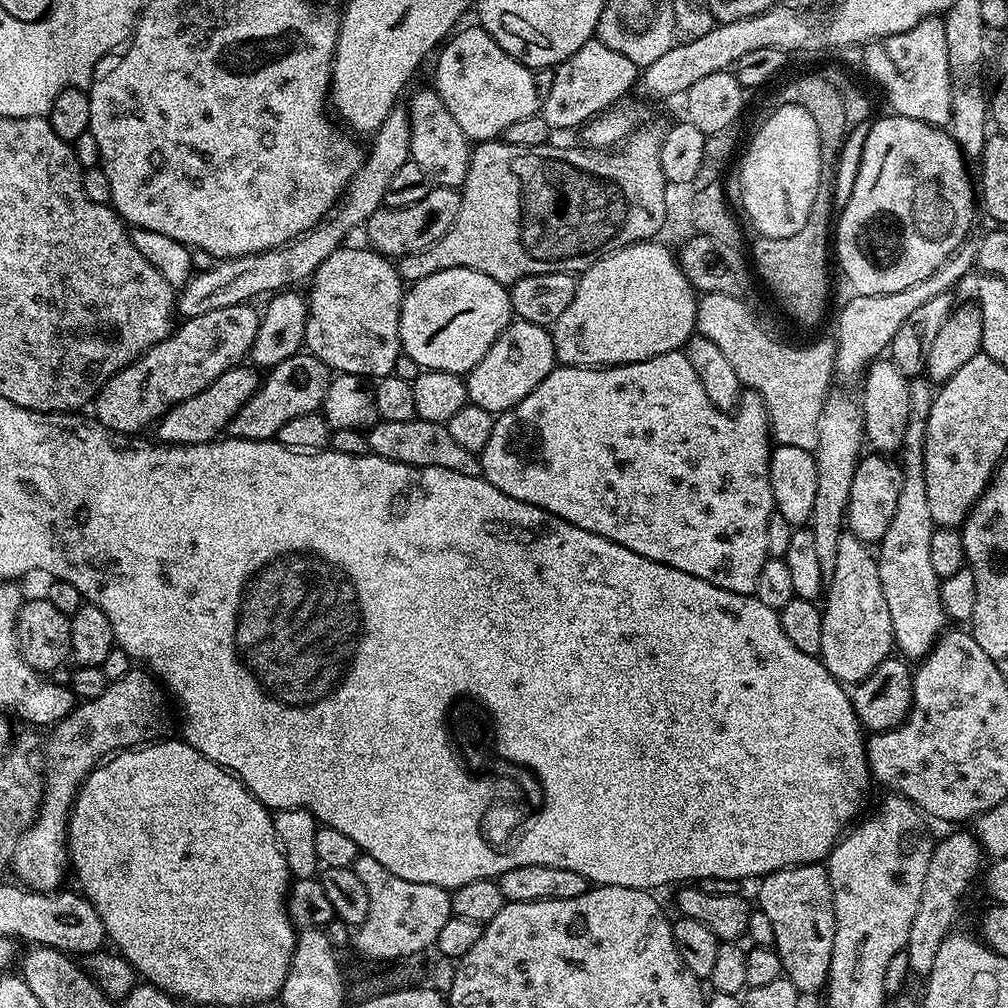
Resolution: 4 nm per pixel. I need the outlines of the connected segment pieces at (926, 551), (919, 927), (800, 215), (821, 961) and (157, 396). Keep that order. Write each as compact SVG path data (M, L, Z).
M927 378L909 379L908 389L910 418L906 422L904 445L898 453L902 491L898 493L894 518L890 518L890 530L886 530L879 542L876 565L878 578L882 582L882 594L886 594L886 610L890 610L895 651L905 661L919 662L928 655L936 641L941 639L946 628L946 617L940 601L941 579L938 574L934 574L934 565L930 562L930 538L934 525L930 518L930 502L926 502L924 469L926 422L930 418L930 406L934 402L937 389Z
M971 831L952 832L945 840L935 841L930 854L930 866L926 866L926 882L922 882L922 899L918 901L918 914L914 914L914 922L910 922L910 938L906 955L909 973L927 977L934 966L934 958L938 958L938 950L942 942L953 931L952 923L956 920L956 907L968 888L968 883L981 871L980 856L982 849L979 840Z
M781 103L781 108L776 108L764 120L764 125L757 130L752 136L752 141L748 144L748 149L744 152L744 161L738 166L738 173L741 180L741 200L739 207L744 208L744 212L748 215L748 220L757 229L759 235L769 236L770 238L790 238L794 234L798 234L798 230L802 230L802 226L806 226L806 218L810 218L812 207L814 206L814 194L818 194L818 182L820 181L820 171L822 170L822 154L820 153L820 135L818 134L818 122L814 122L814 114L810 114L810 110L802 110L802 106L797 104Z
M823 863L793 864L789 867L770 872L759 881L760 904L759 911L770 918L770 926L774 926L774 947L778 958L784 967L784 976L802 994L816 992L825 987L830 974L830 958L834 954L834 930L836 929L836 915L832 901L832 887L828 877L827 867Z
M245 302L187 317L181 328L180 325L173 327L165 340L155 344L133 364L127 364L100 387L90 405L91 411L96 411L94 419L110 430L125 434L140 434L143 428L151 429L175 404L206 390L218 374L226 374L226 370L237 367L243 361L240 359L251 353L261 318L261 313L252 307Z

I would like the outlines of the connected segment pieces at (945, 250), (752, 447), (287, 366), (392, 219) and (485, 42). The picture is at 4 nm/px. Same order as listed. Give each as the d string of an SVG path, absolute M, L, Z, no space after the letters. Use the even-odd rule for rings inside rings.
M887 114L881 120L873 119L867 125L868 133L864 136L864 149L860 152L860 165L856 168L856 177L852 180L852 193L844 204L844 209L839 209L838 219L834 224L834 260L840 263L846 279L852 283L852 292L855 295L886 295L895 294L908 286L930 278L930 274L938 271L944 262L951 258L960 246L969 238L968 231L972 228L972 219L978 216L978 196L974 191L974 176L968 173L969 161L961 150L958 142L952 137L950 131L944 128L935 128L933 124L918 122L914 118L906 118L895 114Z
M679 351L658 354L637 364L618 364L615 368L579 368L569 364L553 368L542 382L538 382L533 392L522 398L522 402L496 416L494 434L490 434L490 442L486 442L479 458L484 479L498 486L502 494L510 494L510 498L538 506L582 530L590 530L606 538L611 544L626 546L626 550L634 550L634 554L642 554L642 558L674 566L674 570L686 570L686 574L694 574L694 578L702 578L722 590L746 596L755 593L758 574L764 561L769 559L766 554L766 522L770 522L774 511L769 468L773 447L768 411L758 393L741 391L739 404L733 411L716 408L702 390L699 376L685 353Z
M297 354L286 358L286 362L278 362L267 369L266 375L260 383L260 388L234 414L229 422L227 431L237 440L270 440L275 438L278 430L290 418L298 418L301 414L320 412L324 407L326 390L330 386L333 373L314 355Z
M433 187L432 192L426 194L426 198L422 198L422 202L414 202L410 206L401 208L387 206L379 208L368 219L366 231L368 231L369 241L367 240L367 243L381 256L389 258L399 258L421 252L434 246L434 242L441 240L452 229L458 218L459 209L460 194L457 189Z
M463 28L439 49L435 57L434 90L442 102L446 102L446 110L450 110L454 122L458 122L469 141L495 140L503 137L510 122L530 118L543 109L546 94L550 94L552 72L530 68L506 54L485 28Z

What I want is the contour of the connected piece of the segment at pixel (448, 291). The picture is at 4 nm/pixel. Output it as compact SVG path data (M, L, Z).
M469 268L442 270L415 281L405 291L400 311L400 347L421 370L467 374L513 316L512 297L505 285Z

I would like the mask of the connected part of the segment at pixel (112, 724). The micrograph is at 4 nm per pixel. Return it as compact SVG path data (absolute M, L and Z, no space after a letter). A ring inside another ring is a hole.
M133 666L129 672L122 674L122 678L111 681L98 698L77 703L69 716L51 725L49 732L52 733L44 744L44 760L42 756L44 803L35 822L16 841L16 849L10 857L11 871L16 871L15 879L23 887L34 892L54 892L63 885L60 883L64 880L64 871L69 871L70 868L68 817L72 814L80 785L95 770L97 764L113 754L165 739L172 728L172 712L168 709L168 704L170 705L169 697L155 675L143 667Z

